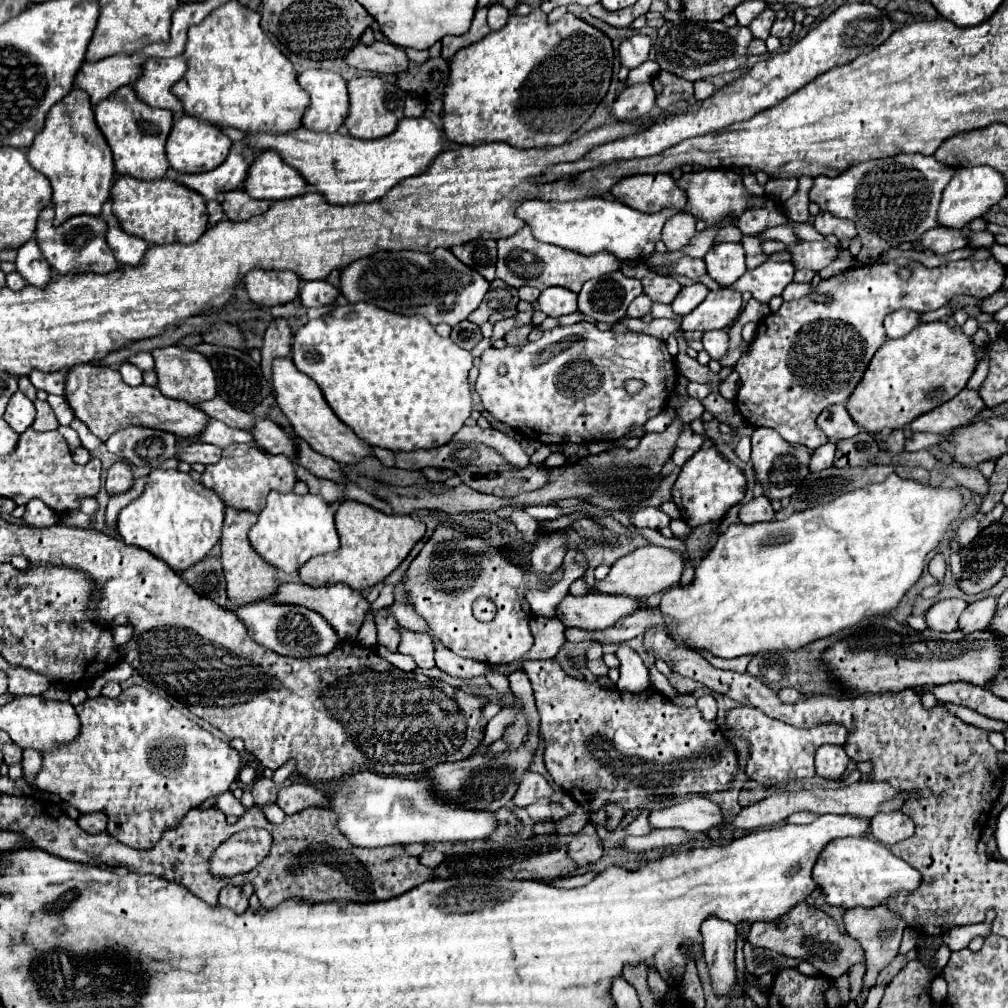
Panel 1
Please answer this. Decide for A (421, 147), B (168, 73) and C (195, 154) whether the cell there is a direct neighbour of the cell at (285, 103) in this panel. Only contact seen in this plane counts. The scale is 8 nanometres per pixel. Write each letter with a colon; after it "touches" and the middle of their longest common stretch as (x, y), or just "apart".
A: touches (273, 133)
B: touches (179, 80)
C: touches (201, 118)

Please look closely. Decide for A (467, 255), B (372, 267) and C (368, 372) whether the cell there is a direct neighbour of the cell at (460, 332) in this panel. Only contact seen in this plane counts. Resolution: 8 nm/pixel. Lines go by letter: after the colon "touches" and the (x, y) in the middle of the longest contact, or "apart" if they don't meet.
A: apart
B: touches (459, 323)
C: touches (458, 344)

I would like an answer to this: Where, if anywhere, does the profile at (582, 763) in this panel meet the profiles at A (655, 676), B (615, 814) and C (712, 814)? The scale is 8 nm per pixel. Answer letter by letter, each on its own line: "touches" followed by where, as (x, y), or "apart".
A: touches (661, 693)
B: touches (618, 803)
C: touches (695, 793)

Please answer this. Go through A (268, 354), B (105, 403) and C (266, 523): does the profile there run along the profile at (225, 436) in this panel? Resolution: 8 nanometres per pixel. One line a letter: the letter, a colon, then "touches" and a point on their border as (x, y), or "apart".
A: apart
B: touches (196, 434)
C: apart

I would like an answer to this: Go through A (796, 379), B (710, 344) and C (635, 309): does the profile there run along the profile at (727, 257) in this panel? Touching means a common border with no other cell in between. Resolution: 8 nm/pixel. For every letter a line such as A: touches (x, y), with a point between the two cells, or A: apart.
A: apart
B: apart
C: apart

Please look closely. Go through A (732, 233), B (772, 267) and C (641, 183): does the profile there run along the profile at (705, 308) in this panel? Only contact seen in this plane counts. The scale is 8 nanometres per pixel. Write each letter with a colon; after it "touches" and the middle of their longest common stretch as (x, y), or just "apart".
A: apart
B: touches (736, 290)
C: apart

